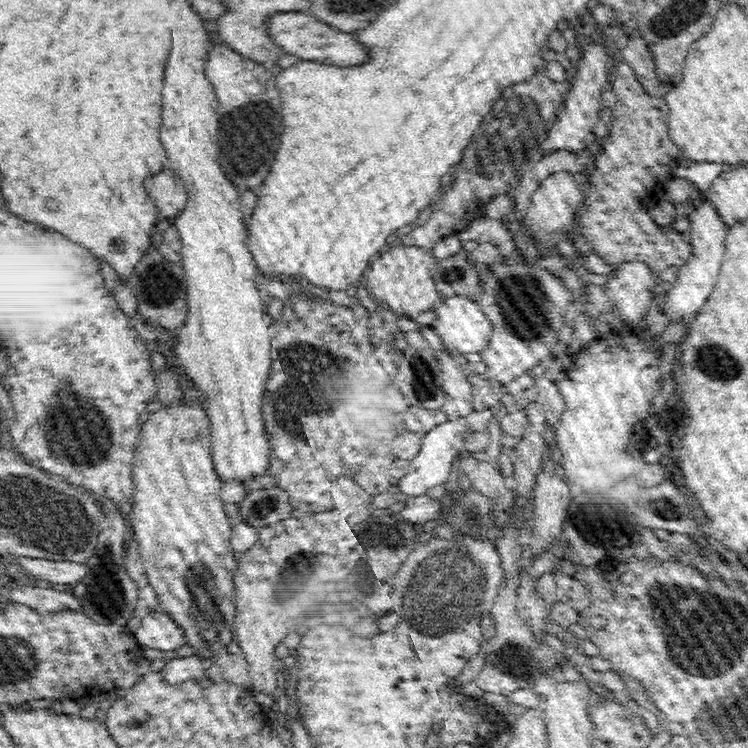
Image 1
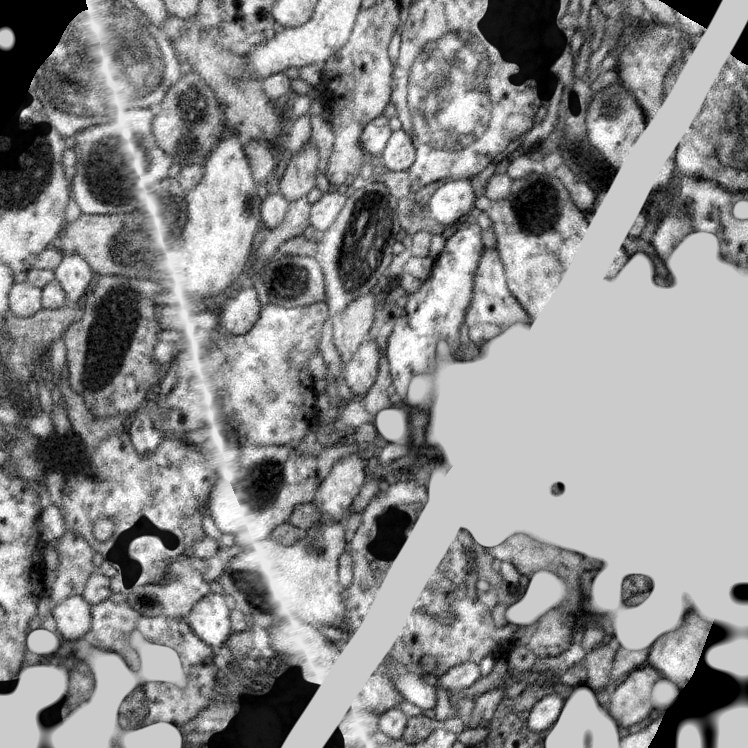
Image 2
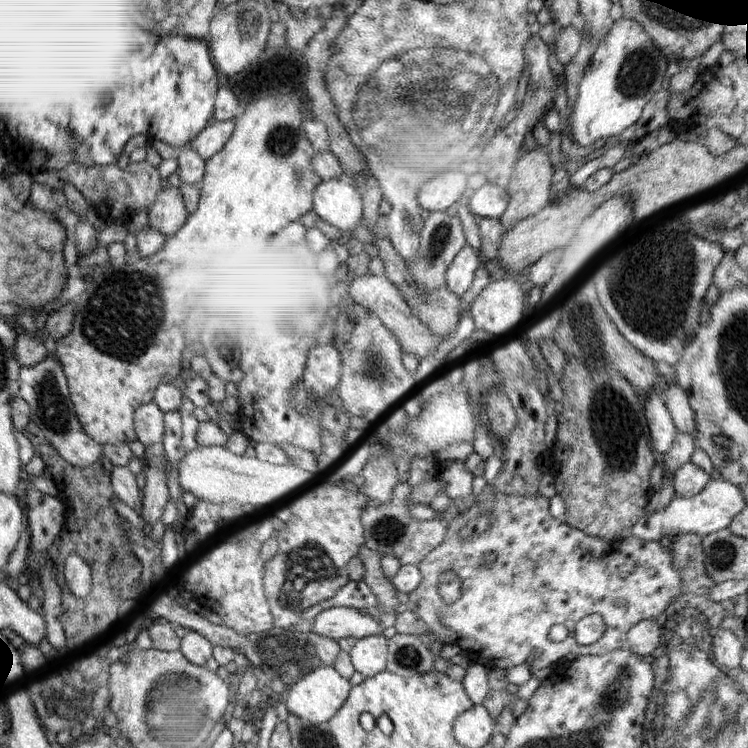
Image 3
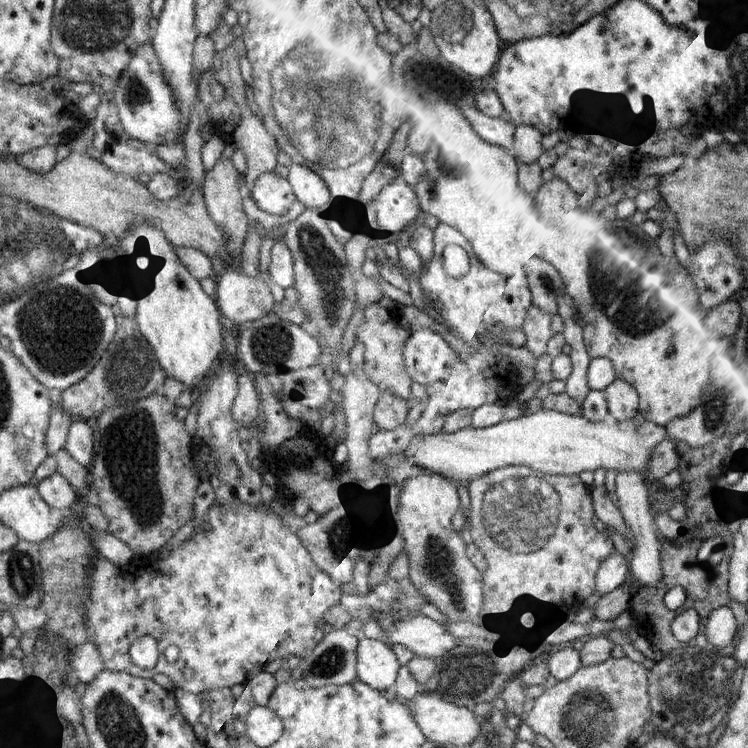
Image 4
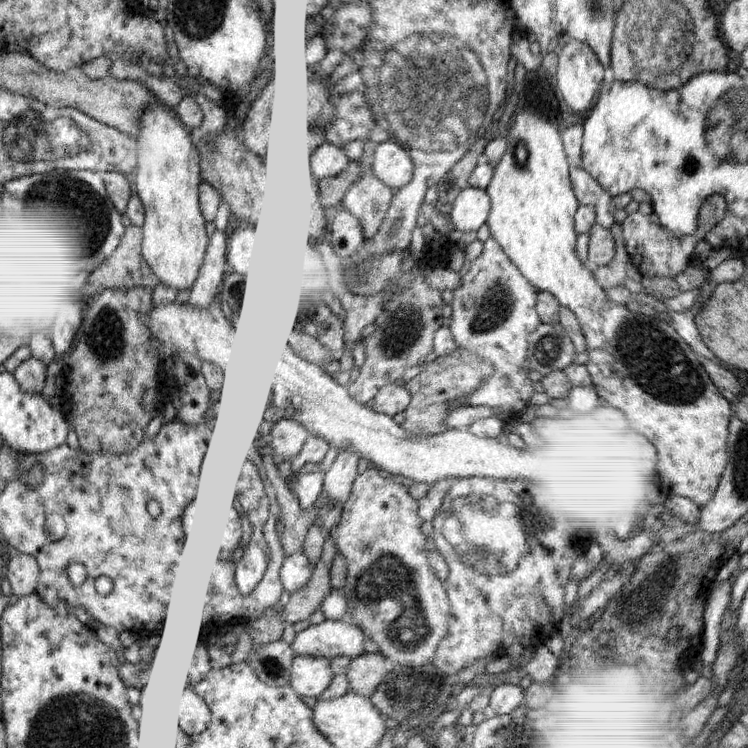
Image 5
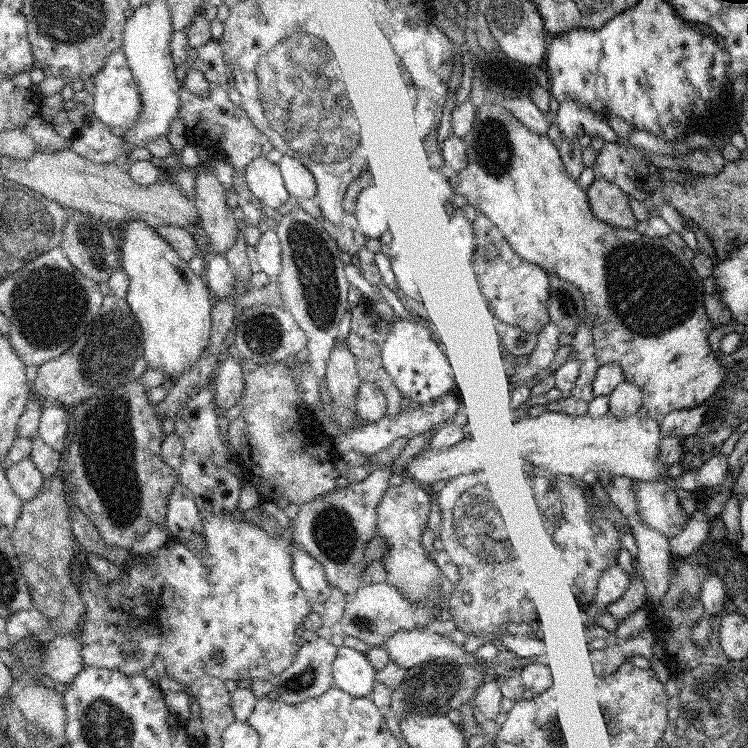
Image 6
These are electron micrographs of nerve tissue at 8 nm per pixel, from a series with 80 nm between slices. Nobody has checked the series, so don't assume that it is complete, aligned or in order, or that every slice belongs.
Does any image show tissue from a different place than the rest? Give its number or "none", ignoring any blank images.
1

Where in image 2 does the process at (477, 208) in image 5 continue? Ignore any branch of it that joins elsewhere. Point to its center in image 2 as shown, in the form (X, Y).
(450, 202)

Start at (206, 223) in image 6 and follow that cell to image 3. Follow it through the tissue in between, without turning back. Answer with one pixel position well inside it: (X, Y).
(528, 184)

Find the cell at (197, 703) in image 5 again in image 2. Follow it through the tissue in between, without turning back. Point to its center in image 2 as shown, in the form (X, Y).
(74, 616)

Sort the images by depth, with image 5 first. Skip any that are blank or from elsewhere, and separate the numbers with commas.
5, 3, 4, 6, 2

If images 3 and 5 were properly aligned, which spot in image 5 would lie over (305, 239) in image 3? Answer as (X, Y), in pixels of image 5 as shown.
(483, 251)

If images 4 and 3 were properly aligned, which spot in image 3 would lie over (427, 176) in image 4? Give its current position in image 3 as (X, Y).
(305, 172)

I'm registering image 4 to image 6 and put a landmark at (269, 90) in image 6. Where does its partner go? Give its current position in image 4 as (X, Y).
(283, 97)

